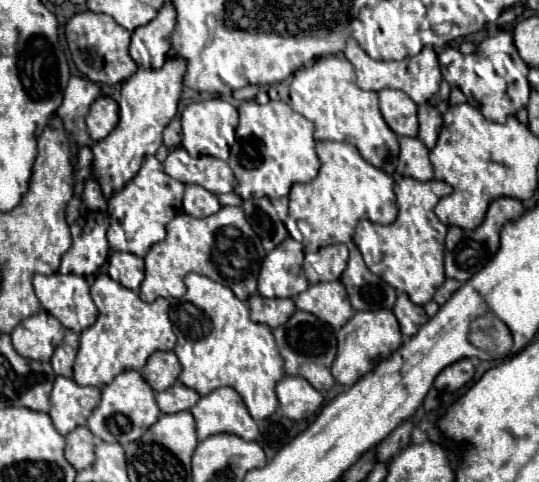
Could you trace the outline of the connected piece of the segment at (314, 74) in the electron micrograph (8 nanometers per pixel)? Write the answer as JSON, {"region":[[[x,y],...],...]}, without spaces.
{"region":[[[344,56],[318,58],[310,68],[298,70],[290,84],[290,106],[314,122],[316,140],[348,142],[356,146],[370,164],[386,170],[388,174],[396,172],[398,136],[388,128],[380,114],[378,94],[356,86],[354,68],[350,68],[350,62]]]}

